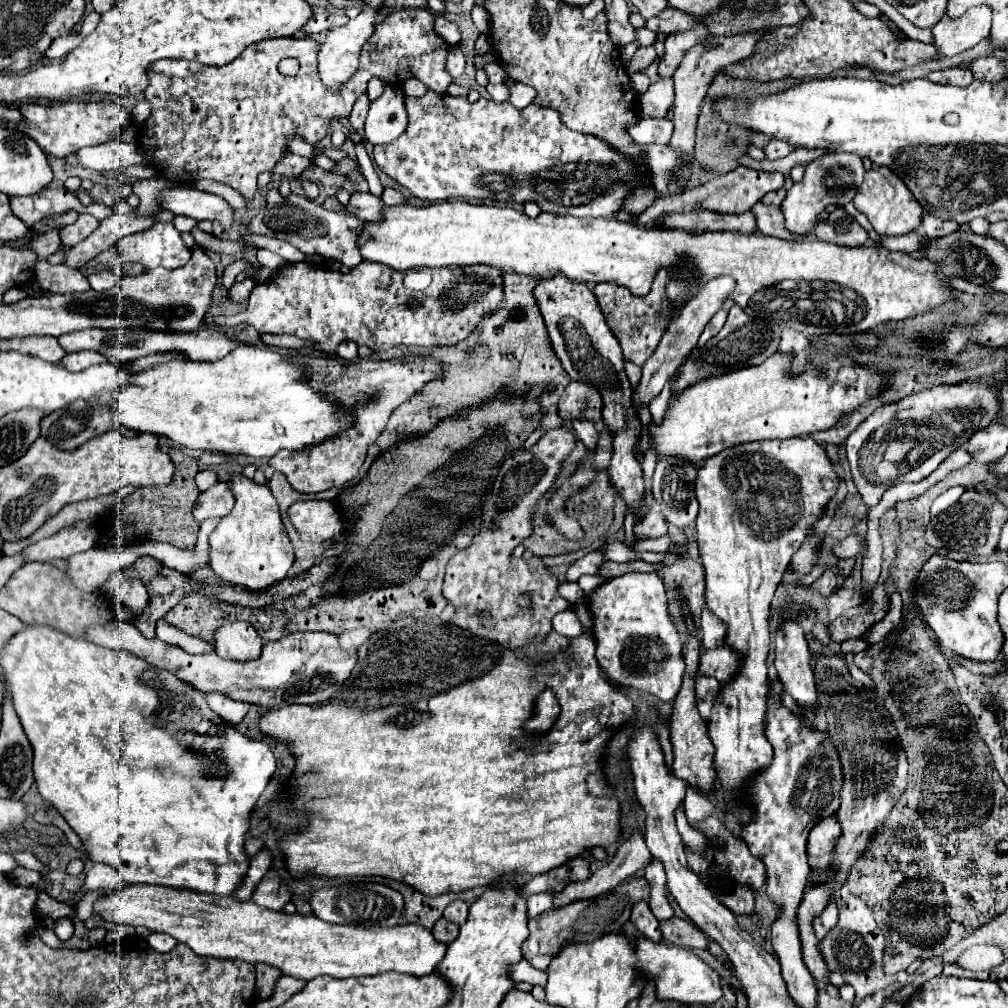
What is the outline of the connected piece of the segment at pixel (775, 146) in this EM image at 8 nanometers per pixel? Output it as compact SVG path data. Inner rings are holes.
M772 138L764 152L766 152L766 158L768 158L768 160L778 160L778 158L788 156L792 150L794 150L794 146L792 146L790 142L784 142L784 140L780 140L780 138Z

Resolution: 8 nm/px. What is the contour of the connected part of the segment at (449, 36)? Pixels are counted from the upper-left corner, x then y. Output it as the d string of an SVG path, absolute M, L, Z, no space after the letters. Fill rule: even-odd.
M436 16L436 20L434 20L434 30L436 30L448 44L456 44L456 42L460 40L458 28L456 28L452 22L448 22L446 18L442 18L442 16Z

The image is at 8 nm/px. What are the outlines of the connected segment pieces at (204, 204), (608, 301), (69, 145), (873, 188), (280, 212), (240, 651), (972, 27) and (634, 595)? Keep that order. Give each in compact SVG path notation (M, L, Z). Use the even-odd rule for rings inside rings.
M188 186L166 188L156 194L156 202L162 210L170 210L174 214L190 216L196 220L218 220L224 228L232 226L232 208L220 196L200 192Z
M658 270L656 278L654 278L654 284L652 284L652 290L644 298L636 298L627 288L614 283L598 283L592 288L592 292L596 294L596 300L598 300L600 308L602 308L602 314L606 318L610 330L620 340L620 346L622 346L626 362L642 366L652 356L652 352L656 350L656 346L658 346L658 342L660 342L668 322L670 322L668 320L670 302L664 298L666 280L668 280L668 272Z
M64 102L64 104L52 104L52 106L22 104L20 112L26 118L24 124L14 126L14 124L4 124L2 122L2 126L18 128L20 132L34 138L44 152L50 152L58 158L66 156L66 154L74 154L76 150L80 150L84 146L96 146L96 144L108 142L108 140L114 138L114 134L118 130L122 130L124 126L130 124L130 114L114 102L98 102L98 104L96 102L90 102L90 104Z
M886 166L882 168L872 168L866 172L864 182L858 186L858 192L854 196L854 206L860 210L872 224L872 228L880 236L900 236L916 230L922 222L922 206L912 198L912 192L888 170Z
M270 188L266 192L266 208L262 208L262 214L256 214L248 224L248 234L262 234L278 240L286 240L298 250L302 250L306 256L318 254L326 260L340 262L346 268L354 268L362 262L358 246L356 246L356 234L360 232L364 220L348 214L348 212L332 212L324 210L316 202L308 198L300 198L298 194L282 196L280 190Z
M250 622L224 624L214 632L214 648L220 658L228 660L256 660L260 658L262 638Z
M976 6L970 8L960 18L940 18L940 22L932 28L932 44L936 46L936 56L932 60L952 58L972 46L976 46L980 40L984 40L990 32L990 20L992 10L988 6Z
M624 574L610 578L600 588L588 596L588 604L594 618L594 636L596 636L596 660L602 672L620 686L636 686L638 690L656 694L664 702L672 702L684 674L684 658L680 654L682 642L672 626L672 618L666 610L666 592L658 574Z

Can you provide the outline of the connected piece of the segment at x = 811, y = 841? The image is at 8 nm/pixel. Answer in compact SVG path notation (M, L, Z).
M836 816L822 818L820 822L816 822L808 836L808 854L830 854L832 846L836 846L836 838L840 838L840 822L836 822Z

